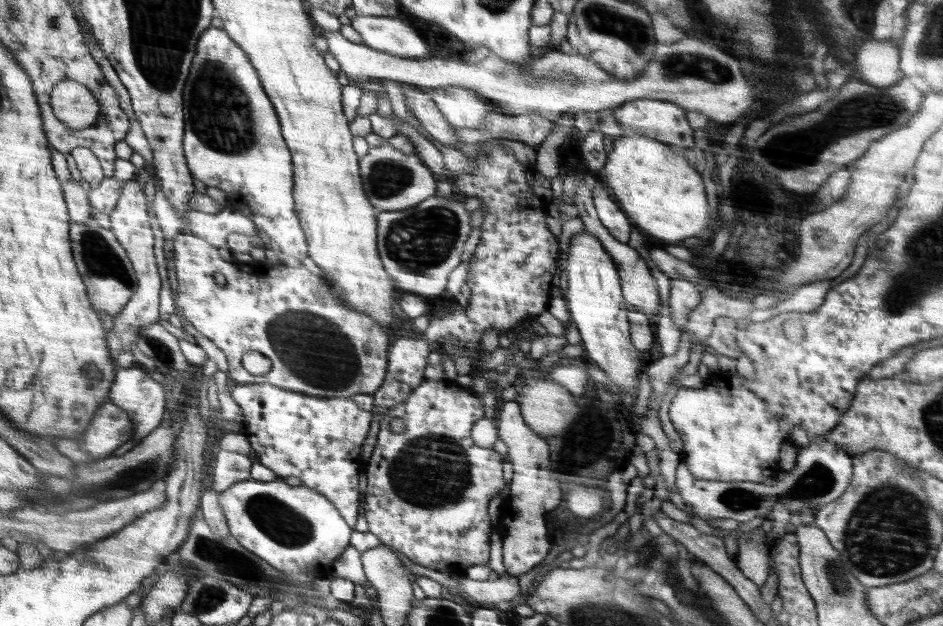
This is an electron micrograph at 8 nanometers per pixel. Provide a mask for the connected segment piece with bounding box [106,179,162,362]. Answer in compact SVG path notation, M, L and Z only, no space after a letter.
M134 179L124 181L120 200L109 217L110 229L126 252L137 276L137 287L134 294L124 305L124 308L114 317L113 328L107 330L106 340L115 362L115 358L122 349L135 343L140 329L158 321L158 294L160 294L160 288L162 288L162 280L160 280L158 266L156 266L156 260L154 260L154 234L152 234L152 228L150 228L150 222L148 222L146 196L144 196L142 188L134 182Z

